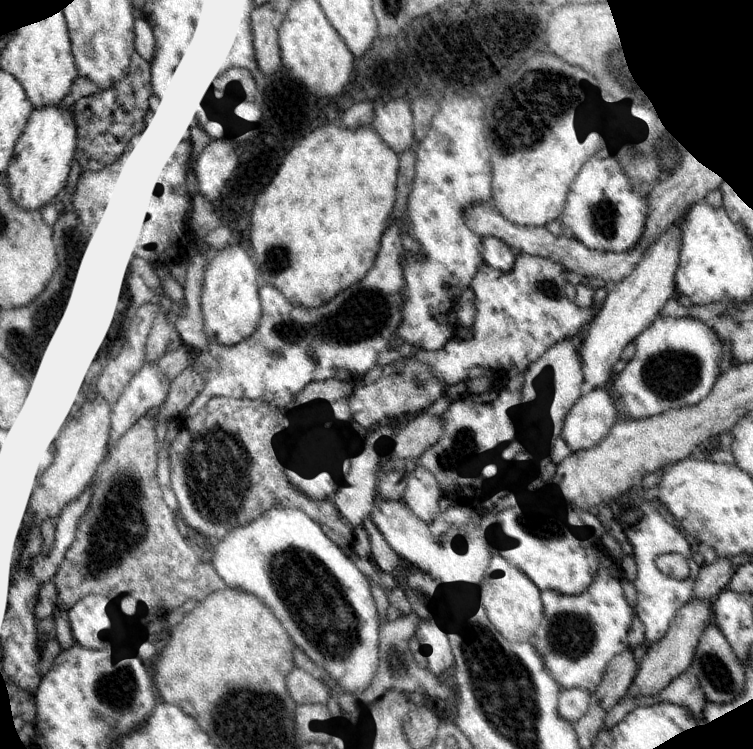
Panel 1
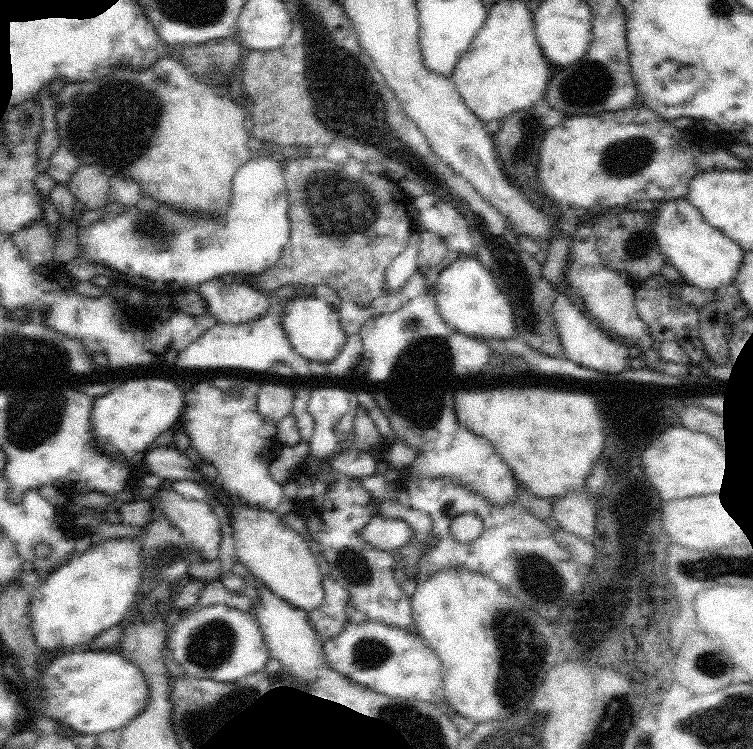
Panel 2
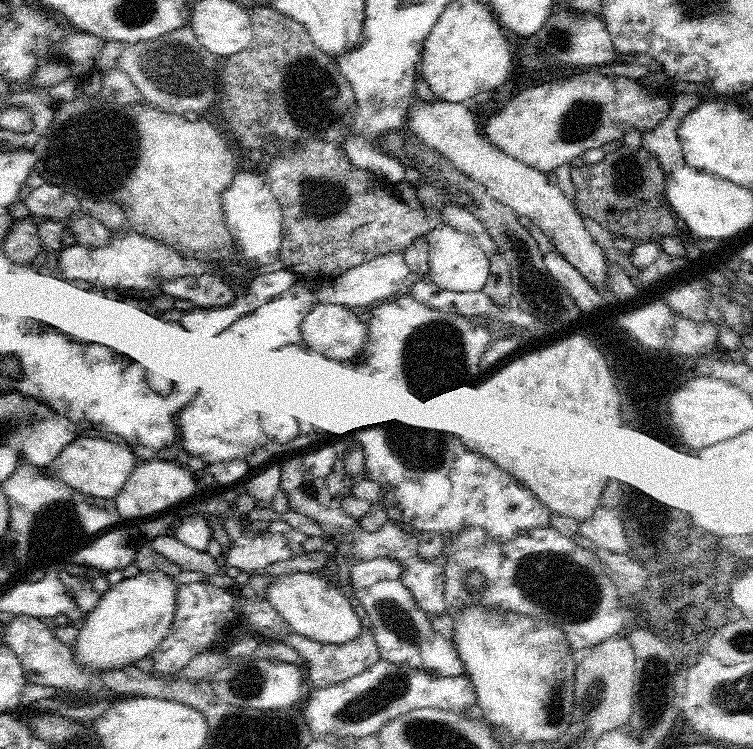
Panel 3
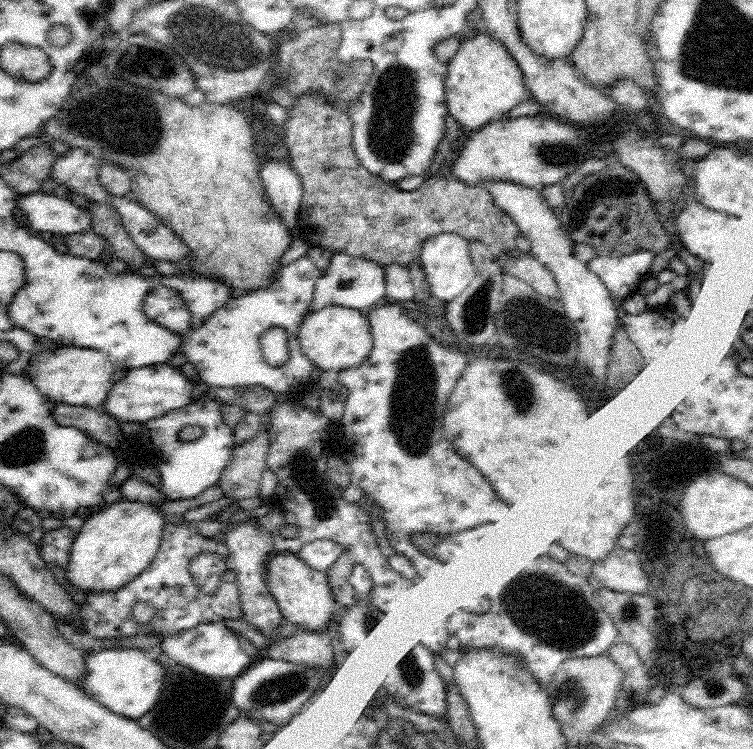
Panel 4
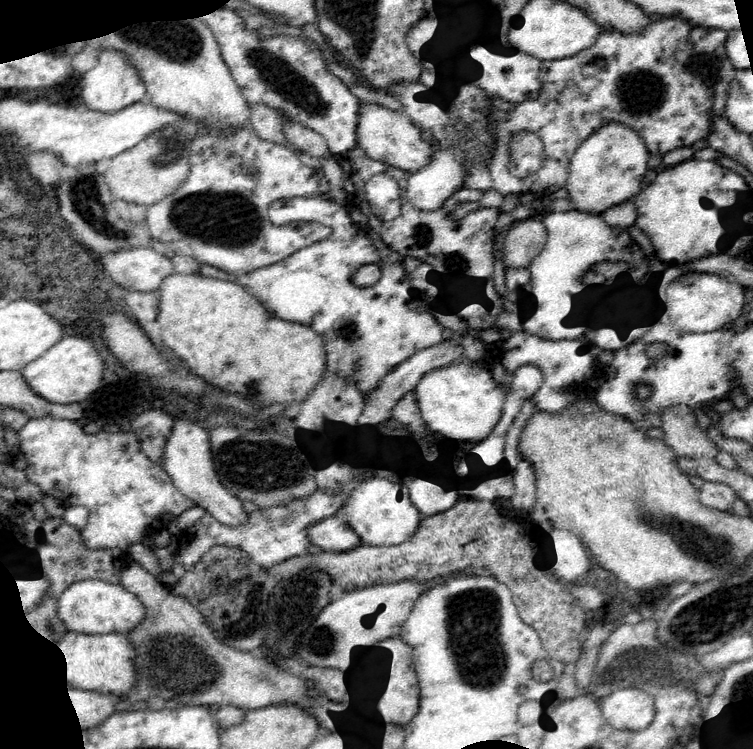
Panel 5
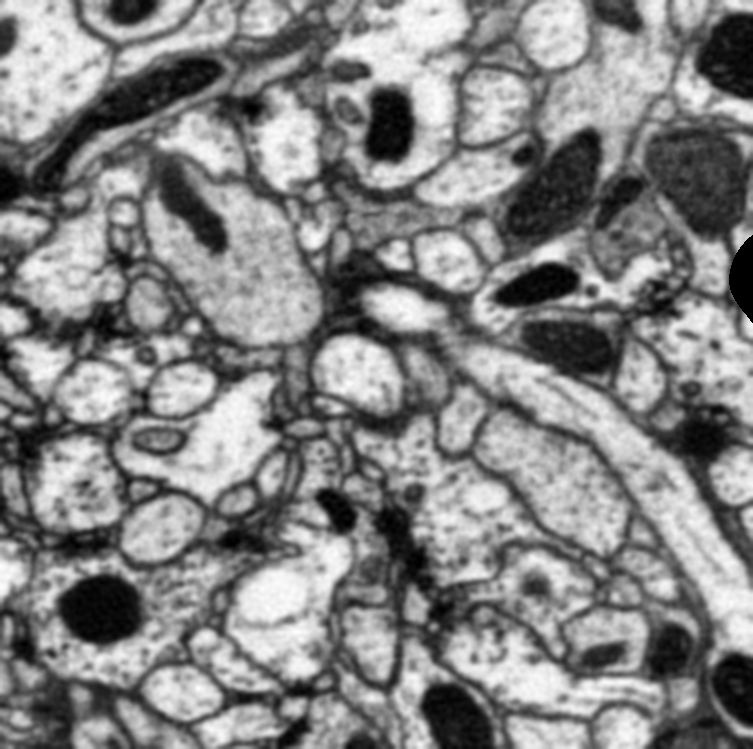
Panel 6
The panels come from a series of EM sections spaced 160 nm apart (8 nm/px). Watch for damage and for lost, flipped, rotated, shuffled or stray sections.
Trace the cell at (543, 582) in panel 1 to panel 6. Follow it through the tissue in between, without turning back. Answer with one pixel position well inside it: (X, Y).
(181, 390)

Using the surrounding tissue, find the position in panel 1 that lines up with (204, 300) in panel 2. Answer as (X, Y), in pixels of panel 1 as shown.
(359, 552)

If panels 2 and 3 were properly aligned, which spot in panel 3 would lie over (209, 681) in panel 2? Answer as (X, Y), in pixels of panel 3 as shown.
(248, 714)

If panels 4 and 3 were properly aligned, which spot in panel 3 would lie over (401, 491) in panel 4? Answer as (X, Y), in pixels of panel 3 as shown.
(427, 512)

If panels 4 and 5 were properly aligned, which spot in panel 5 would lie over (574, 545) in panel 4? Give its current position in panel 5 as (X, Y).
(211, 292)

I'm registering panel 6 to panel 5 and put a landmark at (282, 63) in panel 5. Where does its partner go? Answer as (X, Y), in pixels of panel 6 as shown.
(443, 724)

